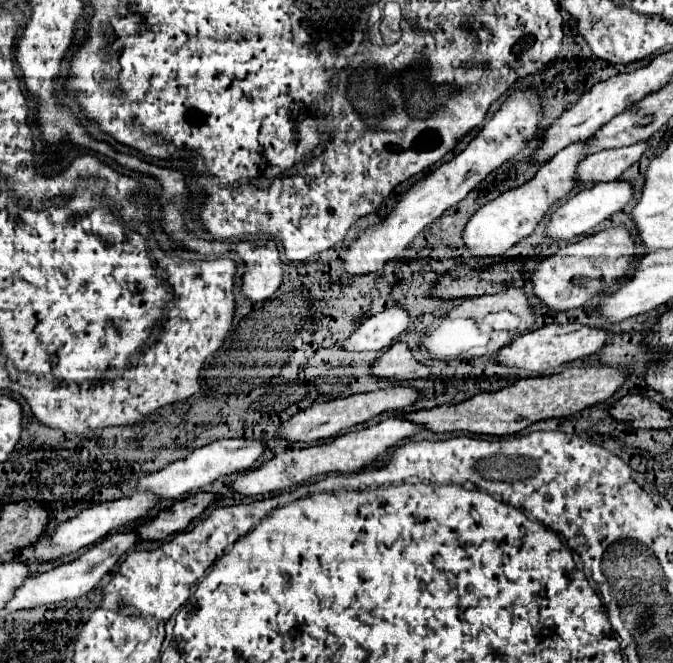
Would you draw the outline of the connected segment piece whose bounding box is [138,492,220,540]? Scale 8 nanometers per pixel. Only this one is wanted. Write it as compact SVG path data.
M198 492L186 500L174 502L172 508L162 510L152 522L138 528L140 540L164 540L174 532L182 532L194 518L198 518L206 508L218 504L220 494Z

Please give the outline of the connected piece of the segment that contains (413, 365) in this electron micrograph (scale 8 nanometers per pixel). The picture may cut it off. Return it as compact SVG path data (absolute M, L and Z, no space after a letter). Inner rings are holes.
M396 342L384 356L374 362L374 376L380 378L428 378L430 366L418 362L406 342Z

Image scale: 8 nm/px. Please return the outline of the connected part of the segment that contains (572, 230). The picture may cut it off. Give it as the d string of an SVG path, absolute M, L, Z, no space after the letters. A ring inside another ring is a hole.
M612 180L612 182L600 182L594 184L592 188L586 188L578 194L574 194L572 198L568 198L564 204L560 204L552 216L550 216L550 224L546 228L546 236L552 240L574 240L582 234L586 234L588 230L596 228L598 224L602 224L606 218L610 218L612 214L624 210L630 202L634 200L634 188L632 182L626 180Z

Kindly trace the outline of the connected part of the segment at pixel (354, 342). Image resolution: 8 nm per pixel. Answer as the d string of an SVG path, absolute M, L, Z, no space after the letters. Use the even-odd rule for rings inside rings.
M400 306L386 308L366 318L360 328L344 342L348 350L388 350L412 324L412 314Z

